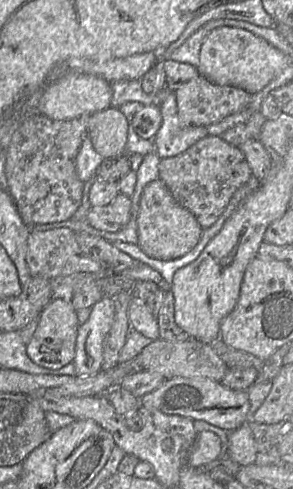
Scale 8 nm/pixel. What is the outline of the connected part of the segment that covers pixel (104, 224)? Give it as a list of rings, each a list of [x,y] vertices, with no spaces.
[[[119,193],[106,206],[90,207],[85,221],[97,230],[117,232],[128,224],[130,208],[130,198]]]

